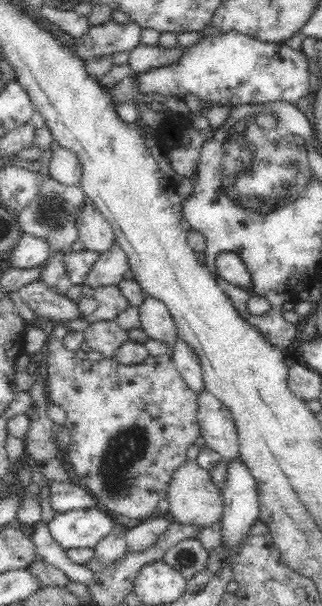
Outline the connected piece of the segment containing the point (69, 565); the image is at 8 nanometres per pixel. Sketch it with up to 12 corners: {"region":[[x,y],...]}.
{"region":[[41,521],[29,528],[37,557],[85,585],[94,580],[75,564]]}

